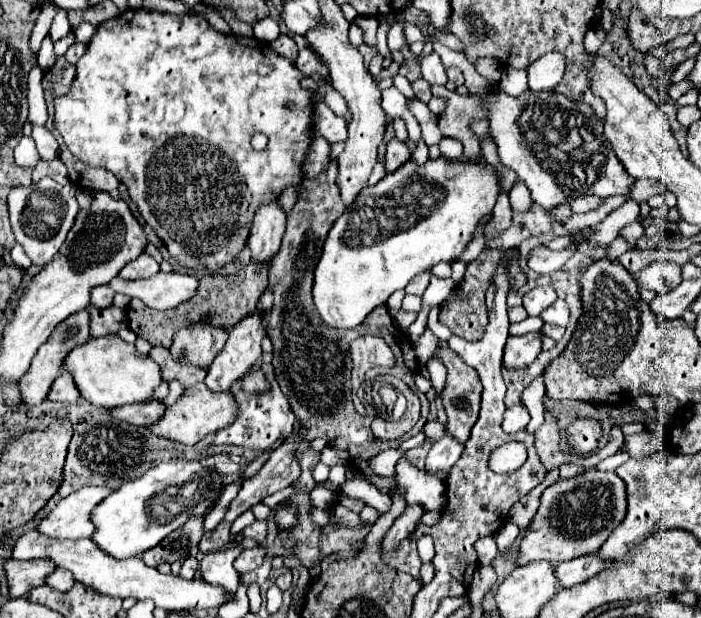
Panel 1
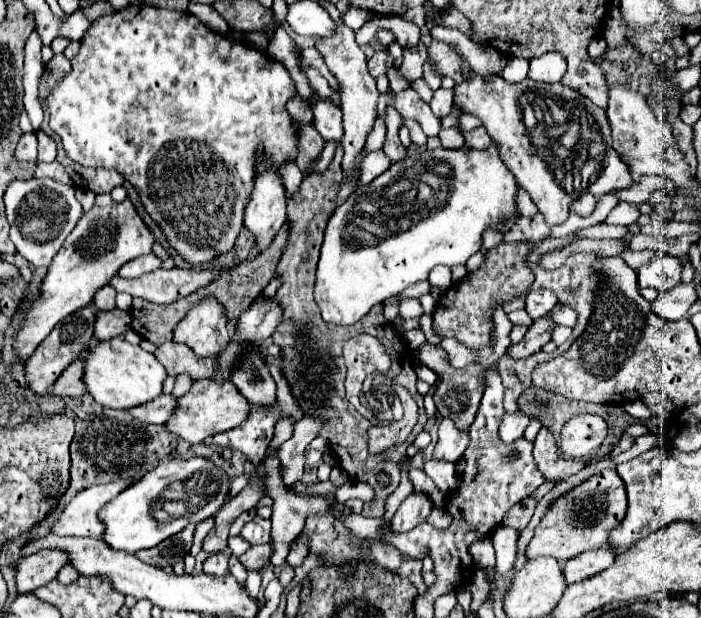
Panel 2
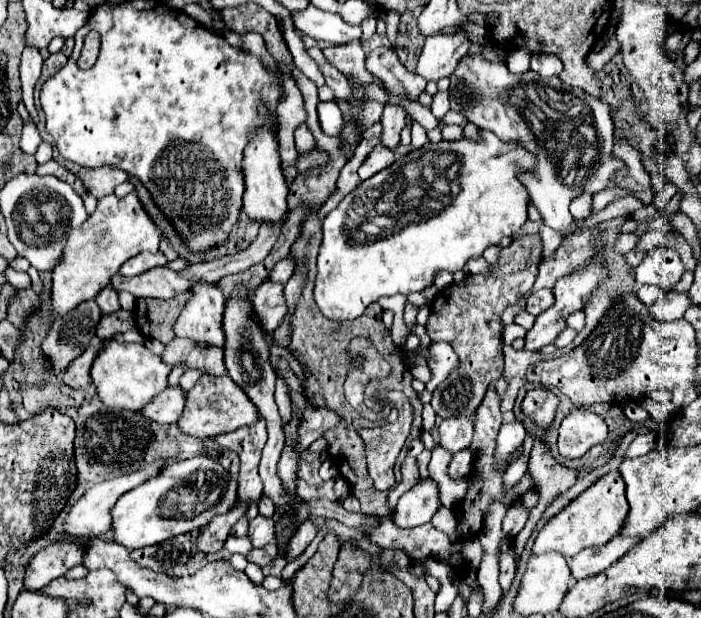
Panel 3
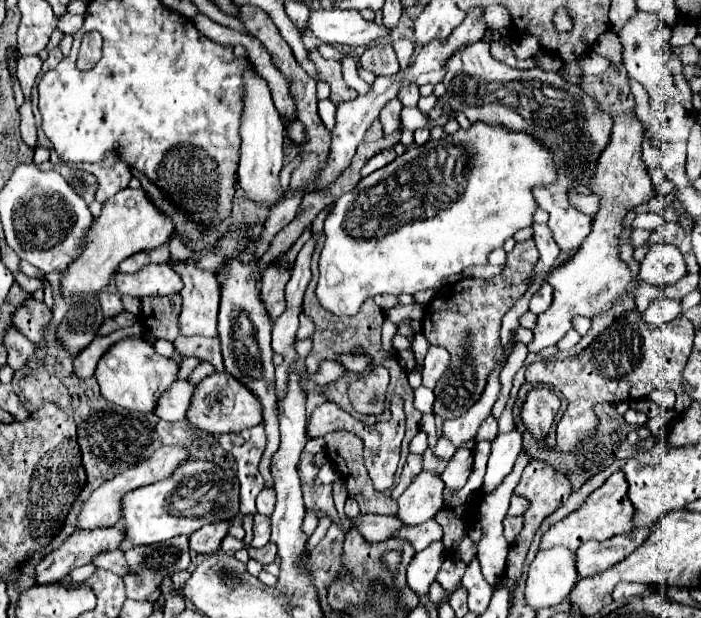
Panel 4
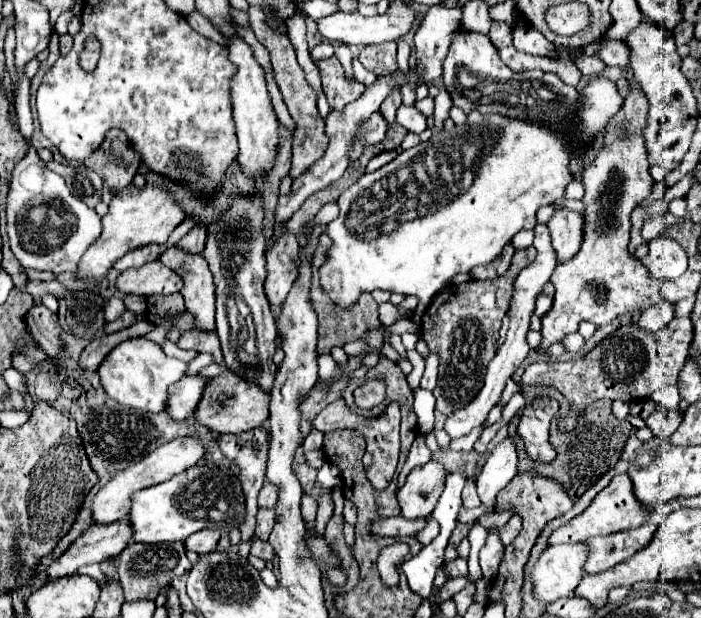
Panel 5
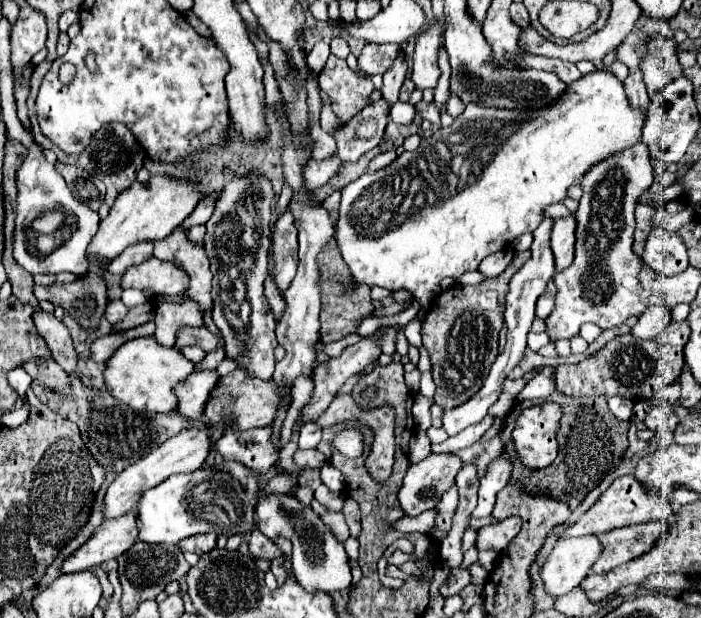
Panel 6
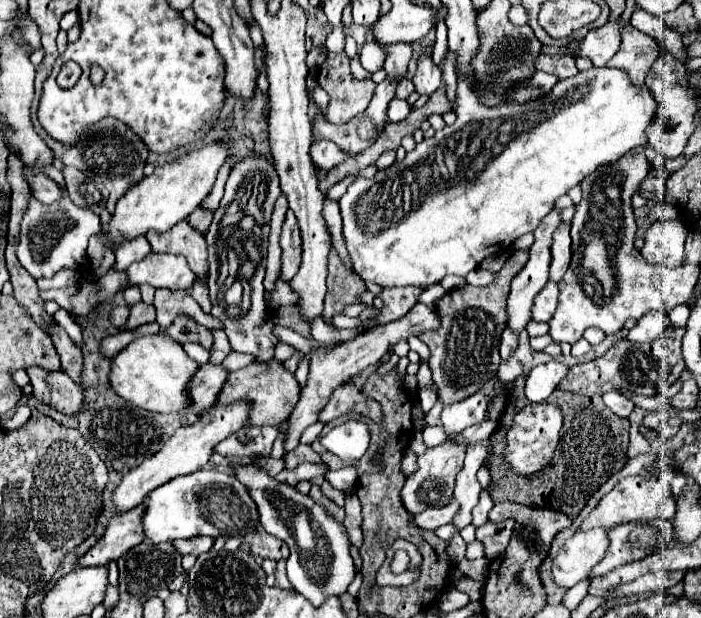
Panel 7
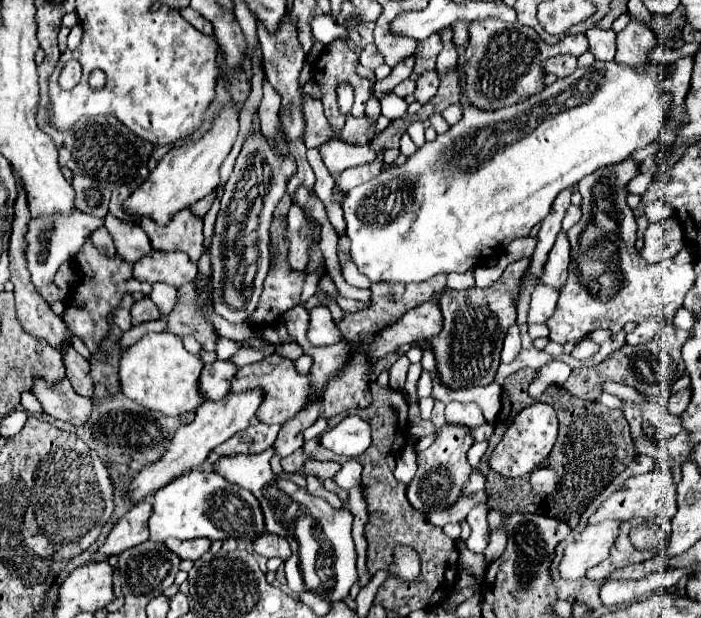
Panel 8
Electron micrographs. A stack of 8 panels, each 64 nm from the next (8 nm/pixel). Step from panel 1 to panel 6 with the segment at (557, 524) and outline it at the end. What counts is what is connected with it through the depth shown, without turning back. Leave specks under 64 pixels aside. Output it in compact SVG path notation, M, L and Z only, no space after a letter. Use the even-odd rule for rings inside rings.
M620 476L612 482L608 492L604 492L596 504L572 526L568 526L560 538L576 538L576 536L588 536L588 534L602 534L614 528L624 528L624 526L634 526L634 524L644 524L660 518L668 518L672 514L670 504L666 502L664 496L652 496L652 492L644 492L640 488L640 482L634 476Z

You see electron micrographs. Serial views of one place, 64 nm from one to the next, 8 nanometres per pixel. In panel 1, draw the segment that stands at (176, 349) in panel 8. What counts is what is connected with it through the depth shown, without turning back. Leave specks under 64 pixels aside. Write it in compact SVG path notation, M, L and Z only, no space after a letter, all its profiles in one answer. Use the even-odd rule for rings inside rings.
M118 336L92 338L88 344L72 348L62 366L72 374L80 396L98 408L116 408L124 404L144 402L162 384L160 368L156 368L156 362L136 352L134 344L128 344Z

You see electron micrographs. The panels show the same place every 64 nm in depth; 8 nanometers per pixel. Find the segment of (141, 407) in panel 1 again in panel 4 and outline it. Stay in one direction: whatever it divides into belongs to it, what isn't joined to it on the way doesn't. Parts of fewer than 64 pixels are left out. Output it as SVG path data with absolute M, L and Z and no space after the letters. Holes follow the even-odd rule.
M186 380L174 382L168 388L168 392L164 392L164 396L160 396L160 400L156 402L154 414L160 420L166 420L166 422L184 420L184 416L188 412L188 404L190 404L192 392L194 392L194 386L188 384Z

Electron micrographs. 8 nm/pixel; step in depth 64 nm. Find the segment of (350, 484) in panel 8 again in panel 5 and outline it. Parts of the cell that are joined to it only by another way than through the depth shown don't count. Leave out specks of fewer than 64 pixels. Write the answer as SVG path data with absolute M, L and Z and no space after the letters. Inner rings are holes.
M326 462L322 468L320 468L320 472L318 472L318 480L320 480L320 484L322 486L326 486L326 488L336 488L336 486L340 486L340 470L334 466L334 464L330 464L330 462Z

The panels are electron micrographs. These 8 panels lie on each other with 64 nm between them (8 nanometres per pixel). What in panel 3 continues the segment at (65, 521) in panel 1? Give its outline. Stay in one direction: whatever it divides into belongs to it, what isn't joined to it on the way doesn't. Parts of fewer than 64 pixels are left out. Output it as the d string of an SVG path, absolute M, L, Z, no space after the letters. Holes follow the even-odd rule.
M152 462L148 468L140 470L140 472L132 472L132 474L124 474L124 476L118 476L114 480L106 480L106 482L100 482L96 484L94 488L90 488L68 512L68 518L64 522L64 532L66 534L72 534L72 536L102 536L110 530L110 508L112 504L116 504L118 496L136 488L138 484L142 484L144 480L152 478L152 474L156 474L156 470L160 470L164 464L162 462Z

